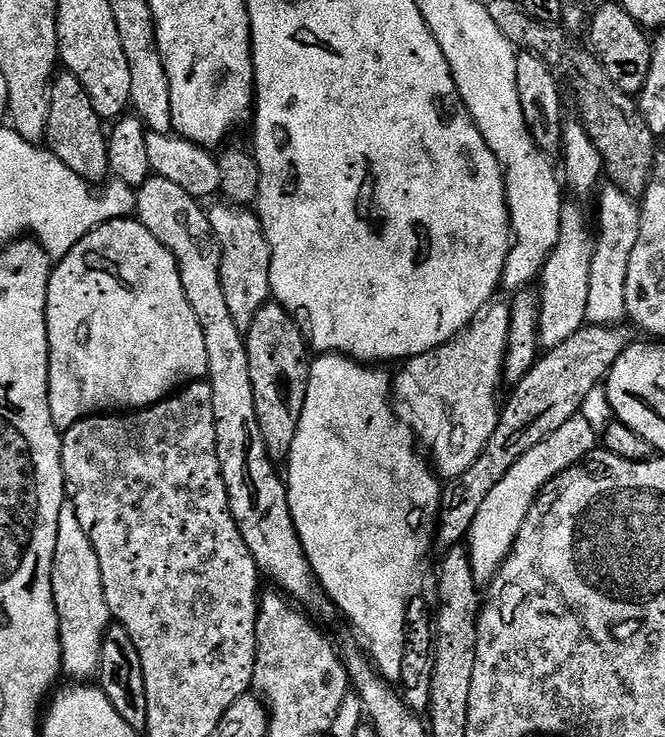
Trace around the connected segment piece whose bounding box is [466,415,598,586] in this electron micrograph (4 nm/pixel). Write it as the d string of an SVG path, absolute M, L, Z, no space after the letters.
M581 415L570 418L566 426L554 430L554 434L547 436L541 444L534 446L534 450L525 454L505 474L502 482L498 482L498 486L494 486L494 490L486 494L486 502L482 502L478 518L474 518L474 526L470 526L466 541L469 562L472 563L474 578L480 586L492 583L496 571L503 566L505 558L512 552L514 542L518 538L518 530L522 530L526 514L534 511L541 490L549 487L557 478L563 477L565 472L575 469L575 464L583 456L591 457L595 444L598 444L598 433L591 428L586 418Z

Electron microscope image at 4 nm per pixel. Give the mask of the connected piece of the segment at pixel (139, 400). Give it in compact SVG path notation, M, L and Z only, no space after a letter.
M125 218L117 220L109 220L105 224L93 229L92 232L85 234L80 242L66 256L59 261L52 269L52 277L48 283L48 305L46 306L46 322L48 323L48 397L50 398L50 418L54 422L54 426L58 429L69 428L74 426L80 420L85 420L87 416L93 414L112 414L117 410L139 410L142 408L149 408L152 404L156 404L159 400L165 399L177 390L193 383L200 382L207 377L208 374L208 359L206 358L206 338L202 338L202 326L198 326L198 318L194 315L194 310L190 307L190 302L186 299L186 290L182 288L182 278L180 268L177 266L177 260L167 250L158 238L151 234L150 230L146 230L140 222L134 218Z

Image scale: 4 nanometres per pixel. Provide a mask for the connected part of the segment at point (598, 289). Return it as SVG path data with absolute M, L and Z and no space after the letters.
M610 182L603 185L599 196L600 228L598 224L595 258L591 263L587 321L592 324L614 326L621 323L627 315L625 310L626 275L630 257L632 257L634 247L638 242L641 216L637 201L625 194L616 184Z

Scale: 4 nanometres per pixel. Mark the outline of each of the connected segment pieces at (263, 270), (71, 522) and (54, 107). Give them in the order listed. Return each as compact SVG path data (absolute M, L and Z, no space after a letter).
M219 203L213 208L209 207L207 213L212 233L220 243L222 290L226 293L226 303L234 322L242 330L247 330L250 322L254 322L254 314L258 314L258 310L262 310L262 306L269 303L272 296L270 286L272 251L259 215L251 207Z
M66 502L58 514L58 546L54 550L52 563L52 593L60 619L63 671L72 676L95 677L100 670L102 638L110 623L110 613L106 606L106 594L102 590L102 570L98 566L98 554L94 554L94 546L90 538L86 538L86 530L82 530L82 522L78 522L78 514L70 502Z
M66 70L52 81L48 98L48 121L44 131L46 148L66 164L75 174L89 182L105 181L108 171L108 138L105 121L90 103L90 94L82 90L82 82Z

